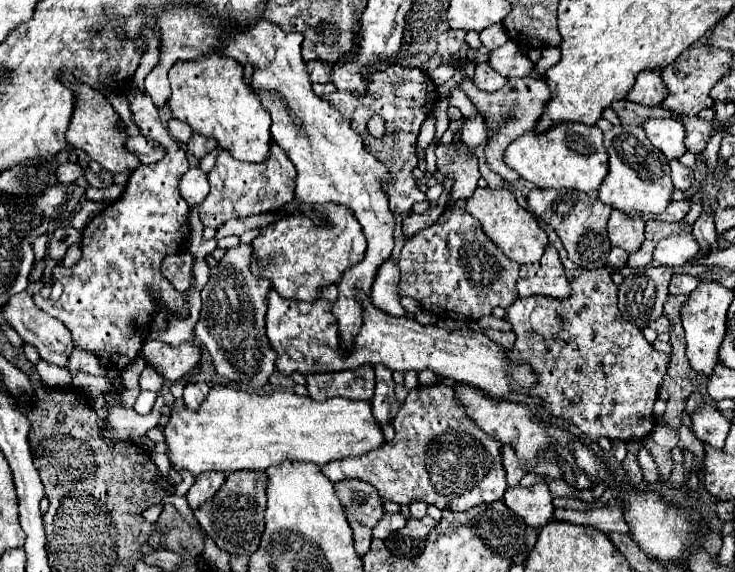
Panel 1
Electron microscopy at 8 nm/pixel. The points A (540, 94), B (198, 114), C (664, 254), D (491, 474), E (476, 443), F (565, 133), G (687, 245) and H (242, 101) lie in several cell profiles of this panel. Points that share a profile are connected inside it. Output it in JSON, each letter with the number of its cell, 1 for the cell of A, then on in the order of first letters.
{"A":1,"B":2,"C":3,"D":4,"E":4,"F":5,"G":3,"H":2}

